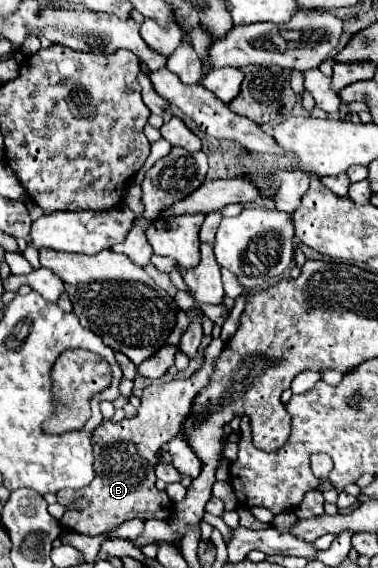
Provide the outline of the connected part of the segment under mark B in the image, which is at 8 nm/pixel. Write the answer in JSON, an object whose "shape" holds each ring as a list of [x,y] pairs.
{"shape":[[[212,339],[206,349],[202,369],[190,379],[170,381],[166,385],[152,385],[152,389],[144,391],[144,405],[140,405],[138,413],[132,419],[122,419],[118,423],[102,421],[100,427],[92,433],[94,445],[94,479],[92,485],[74,493],[74,497],[58,497],[60,505],[72,505],[76,499],[86,497],[90,503],[86,509],[68,507],[62,517],[62,527],[68,527],[82,535],[100,535],[112,527],[128,519],[168,519],[170,517],[170,499],[164,491],[156,489],[154,467],[158,465],[158,453],[164,443],[168,443],[182,429],[182,423],[188,419],[188,411],[192,413],[192,401],[202,387],[208,385],[214,373],[214,365],[224,349],[224,343]]]}

